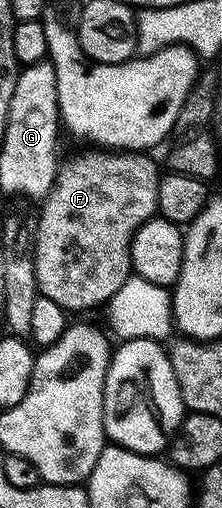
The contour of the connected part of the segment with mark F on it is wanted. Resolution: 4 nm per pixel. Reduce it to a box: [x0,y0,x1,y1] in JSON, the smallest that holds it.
[31,150,162,313]

